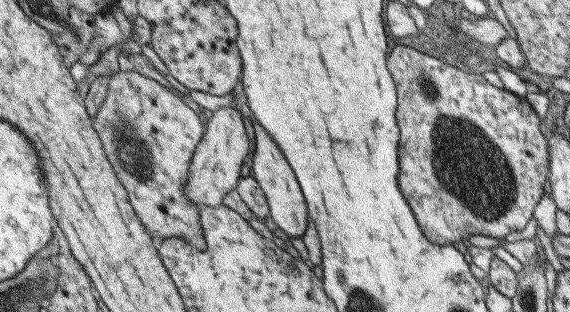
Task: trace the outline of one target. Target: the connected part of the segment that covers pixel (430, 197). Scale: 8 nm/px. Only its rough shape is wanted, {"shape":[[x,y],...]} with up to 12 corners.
{"shape":[[407,46],[399,186],[436,245],[533,216],[523,97]]}

